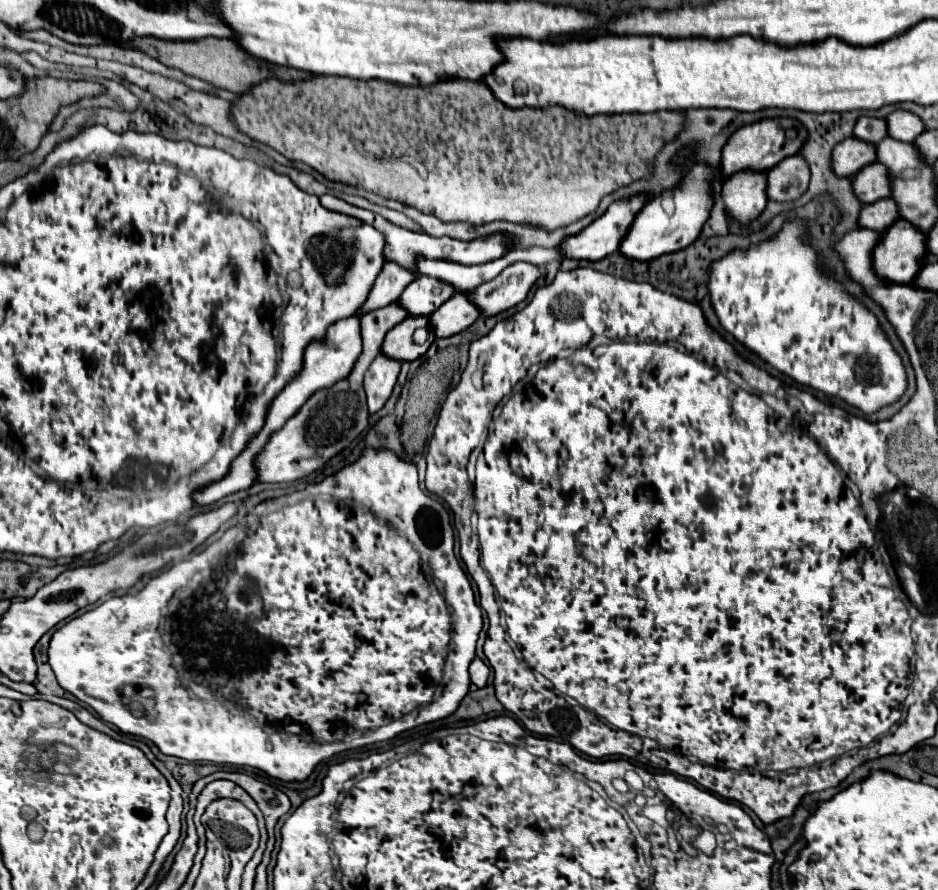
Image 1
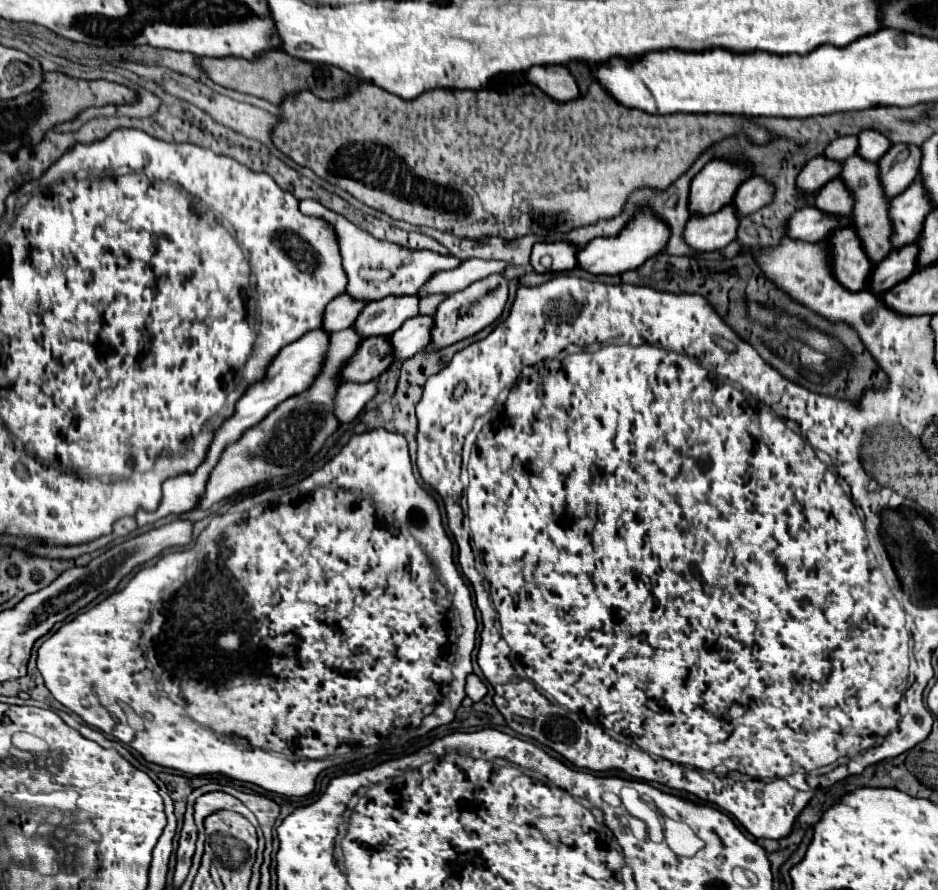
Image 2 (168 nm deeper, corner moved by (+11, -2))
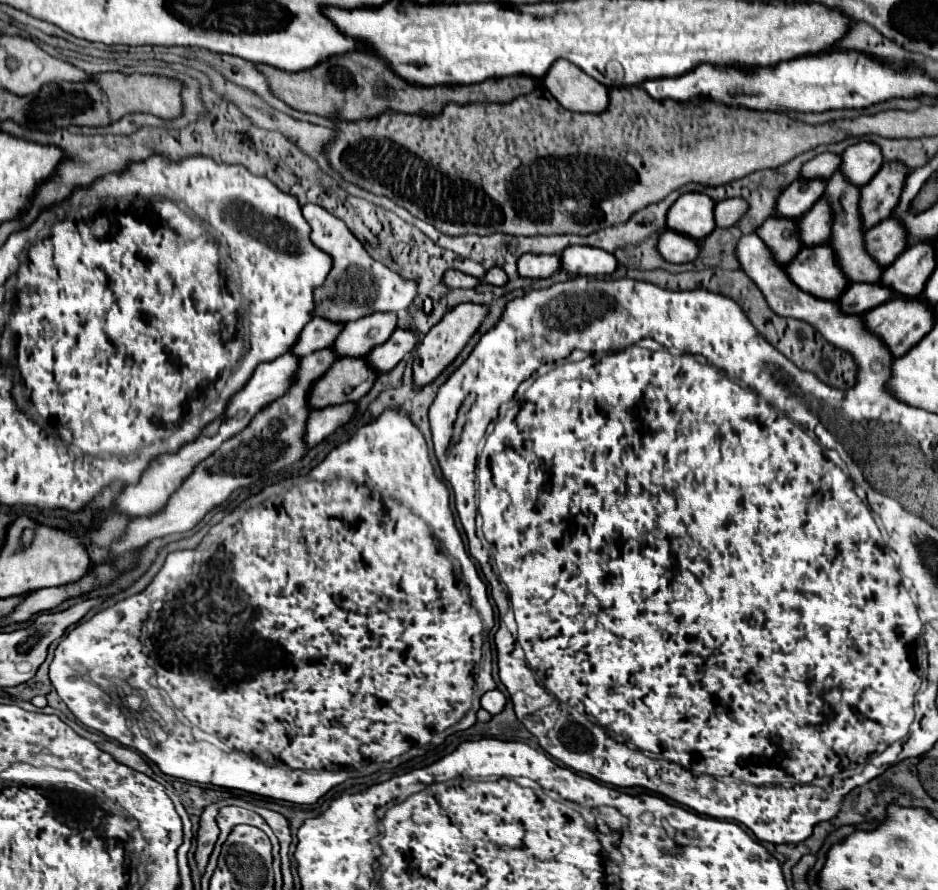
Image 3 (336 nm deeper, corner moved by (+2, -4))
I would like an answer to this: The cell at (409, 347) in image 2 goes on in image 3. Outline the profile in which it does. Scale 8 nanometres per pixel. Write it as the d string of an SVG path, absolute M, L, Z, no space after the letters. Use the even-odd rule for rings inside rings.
M396 330L390 340L386 340L386 344L380 344L378 348L372 348L370 354L364 356L366 364L370 364L370 368L374 368L374 372L384 374L390 372L402 358L406 352L414 350L418 346L418 334L412 330Z

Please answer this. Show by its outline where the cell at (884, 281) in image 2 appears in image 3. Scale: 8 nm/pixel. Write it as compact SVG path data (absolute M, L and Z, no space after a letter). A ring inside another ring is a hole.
M850 284L846 288L846 296L838 298L838 304L842 304L844 312L862 314L870 308L876 308L878 304L884 304L892 298L892 290L880 284Z

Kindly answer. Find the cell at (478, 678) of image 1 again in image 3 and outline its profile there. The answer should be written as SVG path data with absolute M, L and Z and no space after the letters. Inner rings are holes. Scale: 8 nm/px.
M490 690L482 696L482 708L488 710L492 716L500 714L504 710L504 704L506 704L506 698L500 690Z

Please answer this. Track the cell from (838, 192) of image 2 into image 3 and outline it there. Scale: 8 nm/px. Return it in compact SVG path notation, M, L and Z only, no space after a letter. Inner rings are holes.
M820 198L804 216L798 218L798 236L802 236L804 246L822 244L830 236L832 210L824 198Z

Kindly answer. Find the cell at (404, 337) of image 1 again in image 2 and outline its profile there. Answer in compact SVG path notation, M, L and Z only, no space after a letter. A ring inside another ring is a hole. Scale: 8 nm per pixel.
M365 338L353 358L343 366L341 378L351 382L369 382L385 372L395 360L389 338Z

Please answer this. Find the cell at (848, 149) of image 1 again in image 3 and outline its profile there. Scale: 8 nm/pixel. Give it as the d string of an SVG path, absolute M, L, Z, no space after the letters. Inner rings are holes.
M794 180L786 190L782 190L782 196L778 196L778 204L774 208L776 218L800 218L804 212L808 212L816 200L820 200L824 194L824 180Z

